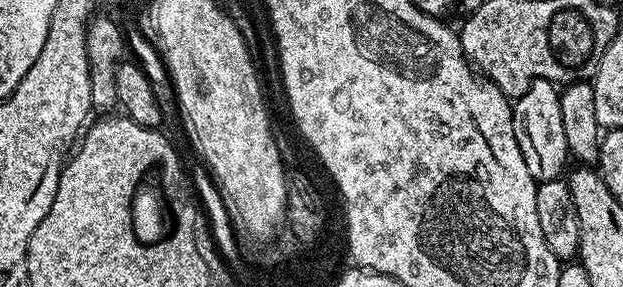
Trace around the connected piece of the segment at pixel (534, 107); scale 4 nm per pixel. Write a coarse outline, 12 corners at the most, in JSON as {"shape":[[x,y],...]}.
{"shape":[[533,80],[513,104],[531,178],[571,160],[558,85]]}

